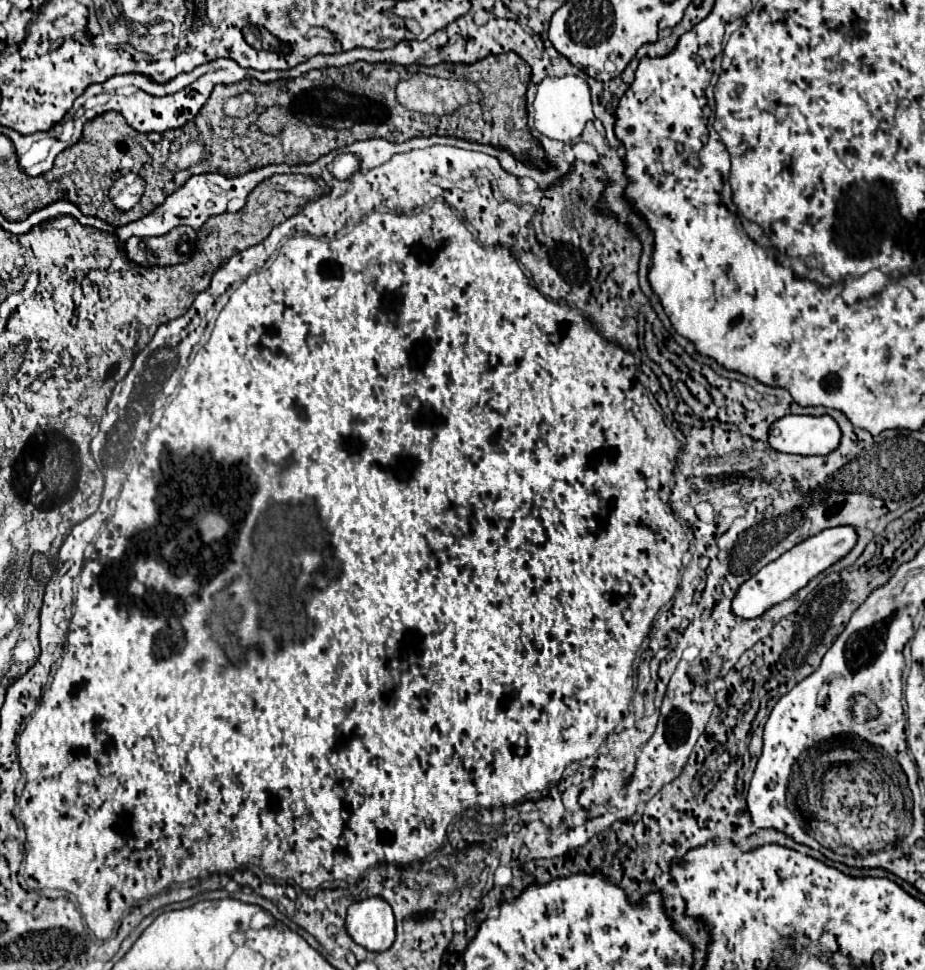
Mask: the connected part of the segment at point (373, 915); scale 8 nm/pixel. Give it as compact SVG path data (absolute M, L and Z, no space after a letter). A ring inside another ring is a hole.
M381 897L357 901L347 909L345 929L357 945L369 951L387 951L395 941L393 909Z

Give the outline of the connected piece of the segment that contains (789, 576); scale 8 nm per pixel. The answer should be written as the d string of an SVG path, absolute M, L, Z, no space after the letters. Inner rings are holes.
M839 525L831 529L823 529L813 537L803 539L793 549L783 553L779 559L765 565L757 575L753 575L749 581L745 581L739 589L739 593L733 599L733 613L737 617L759 617L775 603L781 603L783 599L789 599L795 595L801 587L805 587L813 577L823 573L827 567L841 561L857 543L857 531L853 525Z

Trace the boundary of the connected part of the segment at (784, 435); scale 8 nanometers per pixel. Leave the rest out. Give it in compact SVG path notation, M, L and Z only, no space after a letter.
M785 415L769 429L769 445L781 453L827 455L839 445L839 439L839 425L829 415Z

